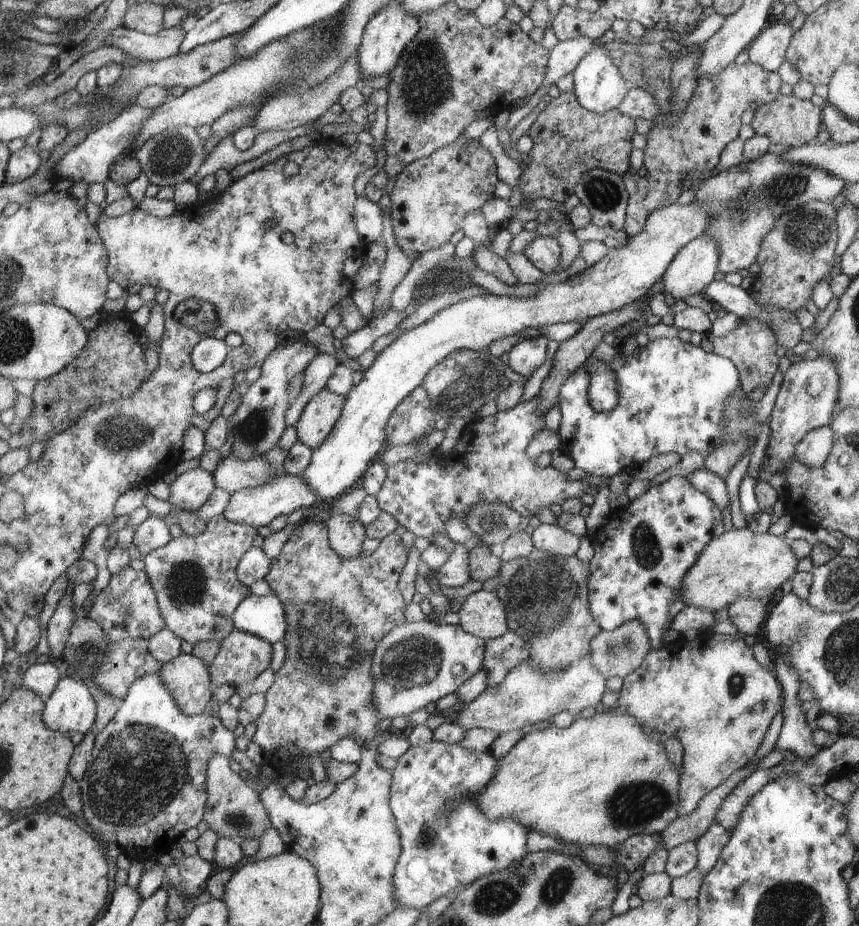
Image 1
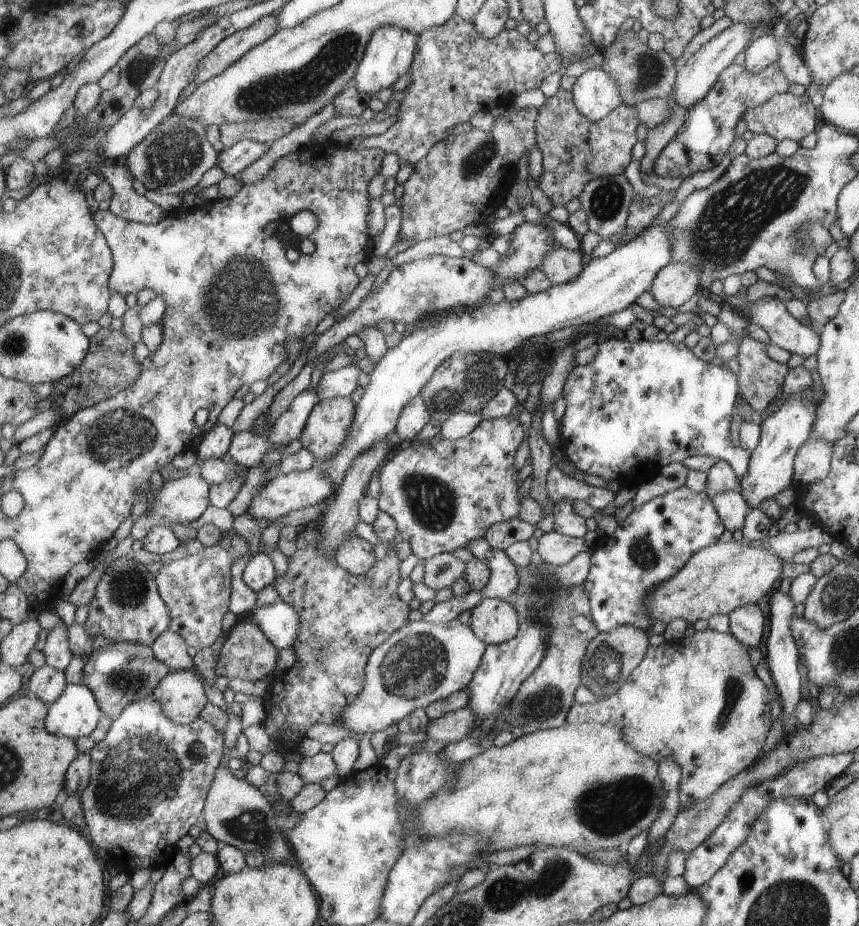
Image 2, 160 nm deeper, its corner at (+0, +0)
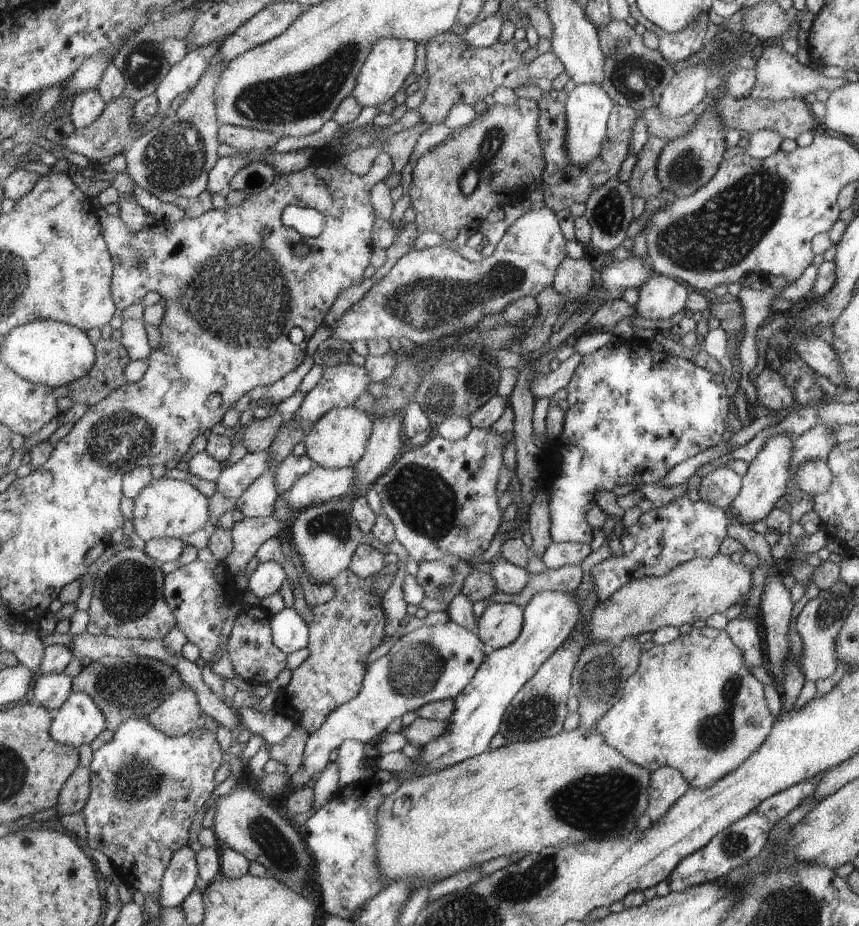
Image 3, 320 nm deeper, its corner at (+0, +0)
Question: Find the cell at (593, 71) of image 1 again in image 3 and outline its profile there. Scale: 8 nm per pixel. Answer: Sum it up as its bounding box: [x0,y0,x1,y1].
[565,85,616,168]

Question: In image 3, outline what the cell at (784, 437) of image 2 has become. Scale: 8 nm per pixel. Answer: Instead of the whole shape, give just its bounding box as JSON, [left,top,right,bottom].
[729,435,794,525]

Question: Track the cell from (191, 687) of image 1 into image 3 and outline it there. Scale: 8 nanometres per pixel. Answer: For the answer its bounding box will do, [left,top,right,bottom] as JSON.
[146,687,202,737]

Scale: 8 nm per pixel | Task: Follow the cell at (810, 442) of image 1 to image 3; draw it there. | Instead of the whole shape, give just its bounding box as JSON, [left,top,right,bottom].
[795,459,833,497]

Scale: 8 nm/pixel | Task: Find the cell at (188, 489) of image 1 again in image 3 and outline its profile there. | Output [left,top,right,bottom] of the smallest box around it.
[132,476,211,543]

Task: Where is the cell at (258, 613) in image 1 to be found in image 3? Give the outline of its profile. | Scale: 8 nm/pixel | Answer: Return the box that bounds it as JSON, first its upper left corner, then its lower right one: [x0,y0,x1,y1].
[271,608,309,655]

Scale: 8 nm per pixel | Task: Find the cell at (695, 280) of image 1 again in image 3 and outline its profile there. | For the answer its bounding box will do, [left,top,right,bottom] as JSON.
[636,275,688,320]

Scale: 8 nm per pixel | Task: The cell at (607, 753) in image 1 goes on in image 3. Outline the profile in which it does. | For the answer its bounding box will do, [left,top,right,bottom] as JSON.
[376,726,651,890]

